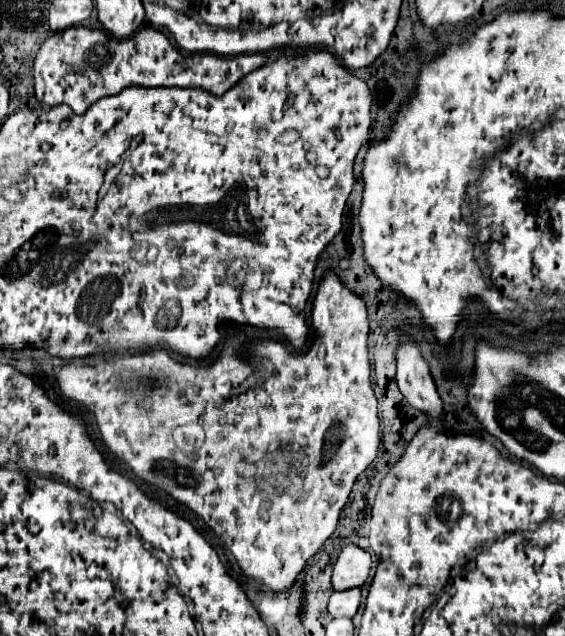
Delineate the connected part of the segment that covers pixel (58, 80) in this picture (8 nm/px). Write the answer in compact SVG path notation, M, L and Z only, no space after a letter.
M69 27L51 35L37 53L33 77L35 93L43 105L67 103L75 113L85 113L91 103L101 97L117 95L125 87L203 87L213 95L223 95L239 79L265 63L263 55L191 55L183 57L169 39L151 27L117 41L101 29Z

